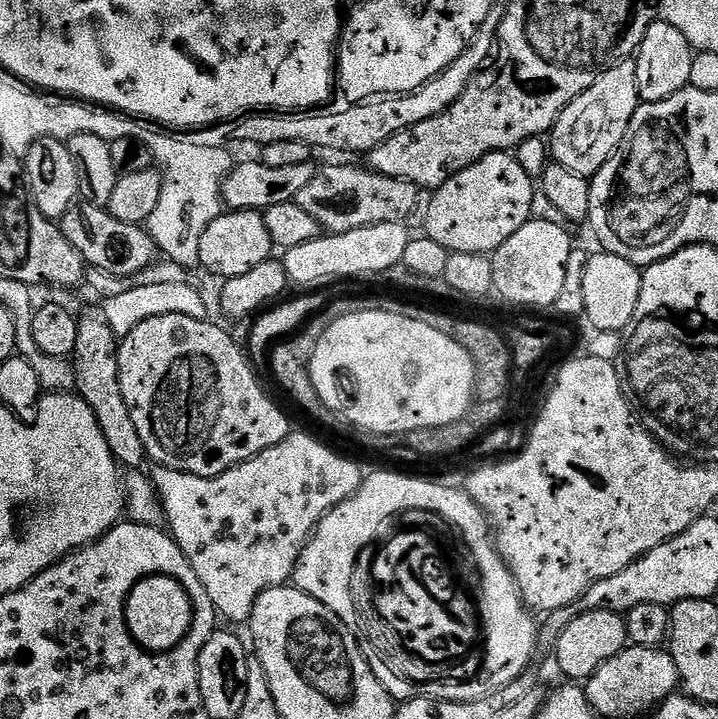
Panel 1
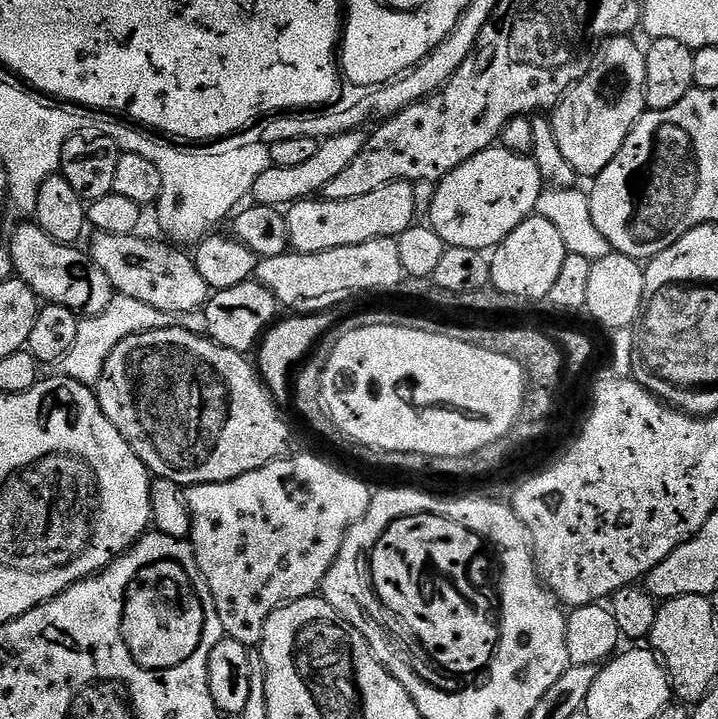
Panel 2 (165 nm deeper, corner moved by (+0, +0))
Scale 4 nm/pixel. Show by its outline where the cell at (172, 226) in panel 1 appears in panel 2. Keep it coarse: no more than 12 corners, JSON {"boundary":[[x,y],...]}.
{"boundary":[[125,124],[121,152],[162,173],[161,230],[195,245],[273,167],[267,144],[217,152]]}

